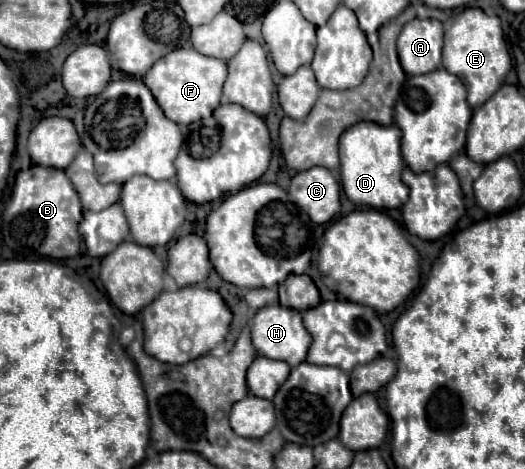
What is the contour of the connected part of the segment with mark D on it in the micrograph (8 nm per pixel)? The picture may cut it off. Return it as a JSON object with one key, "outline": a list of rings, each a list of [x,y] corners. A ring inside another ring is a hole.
{"outline":[[[359,121],[347,127],[339,139],[339,159],[341,159],[341,185],[349,201],[355,205],[369,205],[373,209],[397,209],[407,197],[409,189],[401,181],[401,171],[405,167],[399,149],[399,127],[379,125],[373,121]]]}

